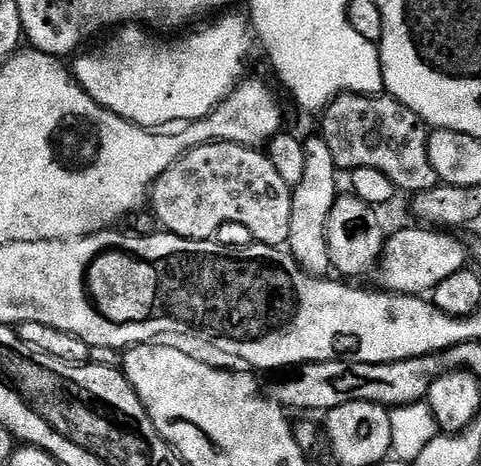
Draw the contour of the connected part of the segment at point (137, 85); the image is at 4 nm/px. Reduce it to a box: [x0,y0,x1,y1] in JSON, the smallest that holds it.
[74,17,250,131]

